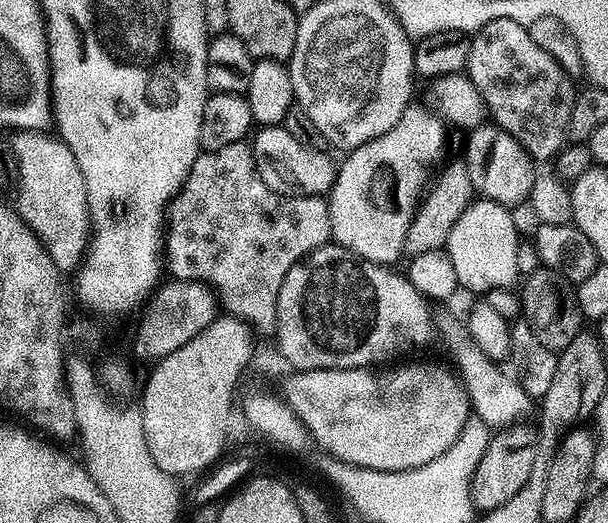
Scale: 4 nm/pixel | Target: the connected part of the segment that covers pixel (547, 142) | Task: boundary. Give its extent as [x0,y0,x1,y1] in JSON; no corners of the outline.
[465,18,576,163]

